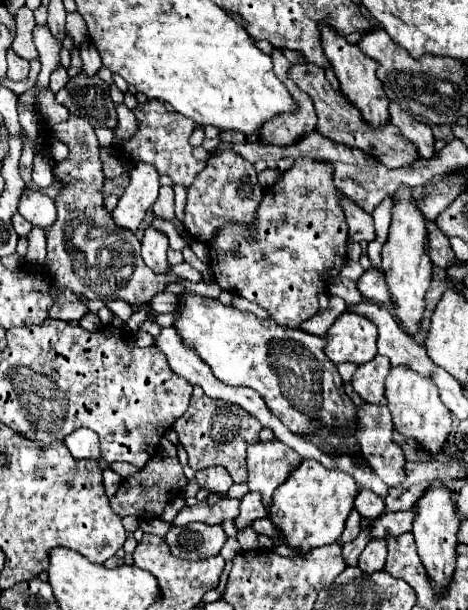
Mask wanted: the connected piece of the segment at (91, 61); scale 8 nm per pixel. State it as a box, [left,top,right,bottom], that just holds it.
[81,42,101,76]

